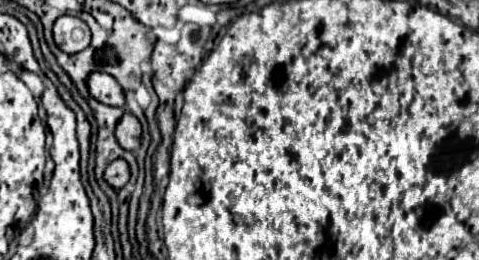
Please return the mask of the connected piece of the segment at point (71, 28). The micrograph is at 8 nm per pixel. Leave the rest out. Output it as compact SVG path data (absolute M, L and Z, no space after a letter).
M59 16L53 24L53 40L59 50L63 50L67 54L75 54L89 46L91 32L81 18Z

